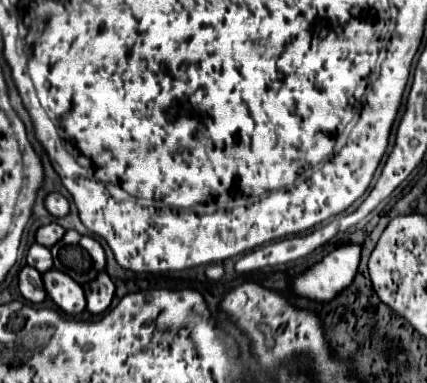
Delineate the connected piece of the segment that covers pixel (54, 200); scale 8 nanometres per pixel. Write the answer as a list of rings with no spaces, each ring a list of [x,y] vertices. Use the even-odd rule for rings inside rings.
[[[59,192],[49,194],[49,196],[45,198],[45,206],[47,206],[47,210],[49,210],[53,216],[57,216],[57,218],[63,218],[63,216],[69,214],[69,202],[67,202],[67,198],[63,198]]]

